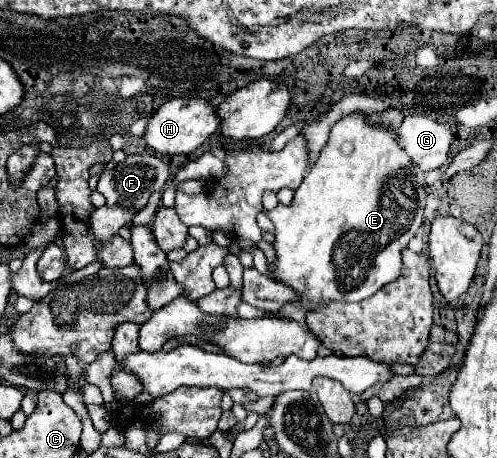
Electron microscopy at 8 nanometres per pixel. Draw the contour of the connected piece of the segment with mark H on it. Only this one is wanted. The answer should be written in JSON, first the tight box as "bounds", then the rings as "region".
{"bounds":[143,98,219,154],"region":[[[171,98],[157,108],[149,118],[149,126],[143,134],[145,142],[161,154],[191,154],[195,152],[207,136],[217,132],[219,116],[215,108],[201,98]]]}

